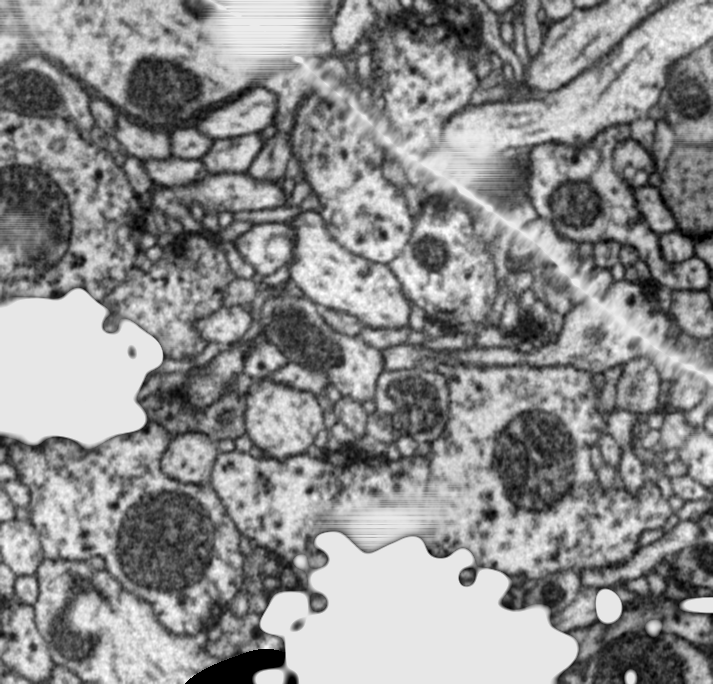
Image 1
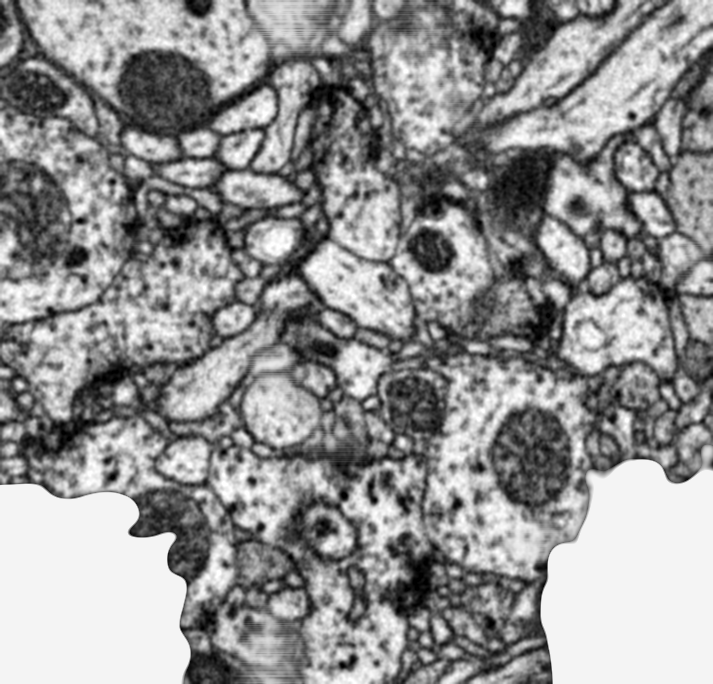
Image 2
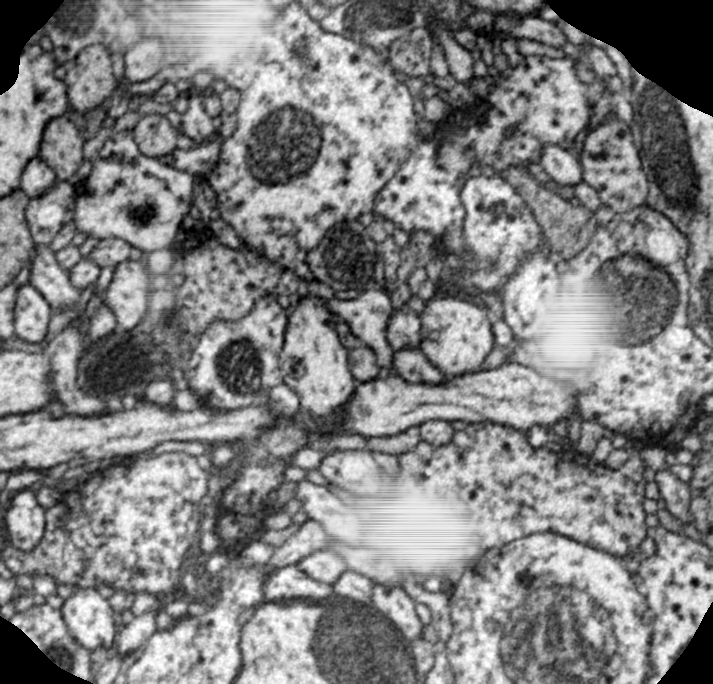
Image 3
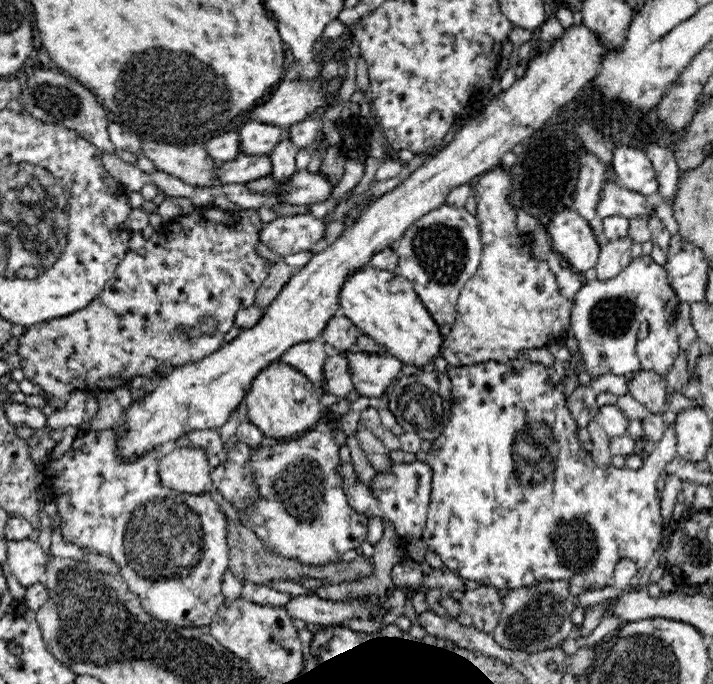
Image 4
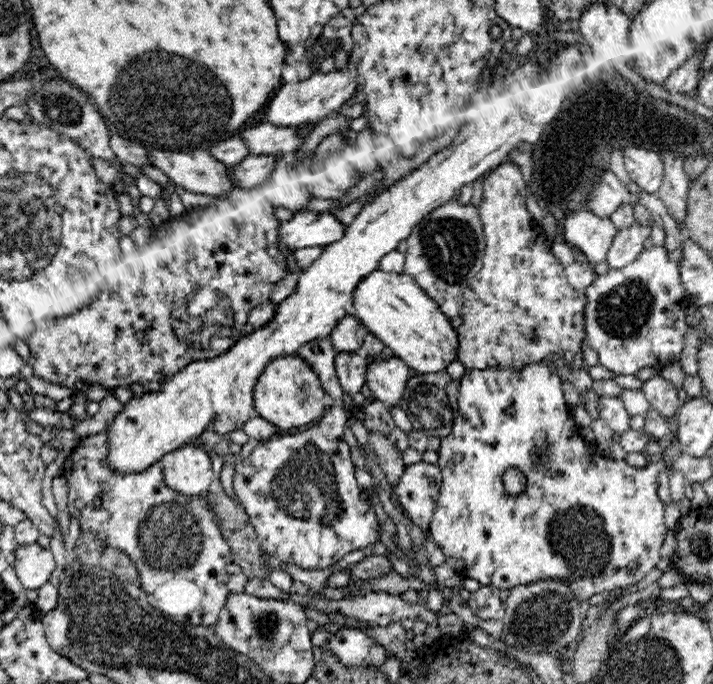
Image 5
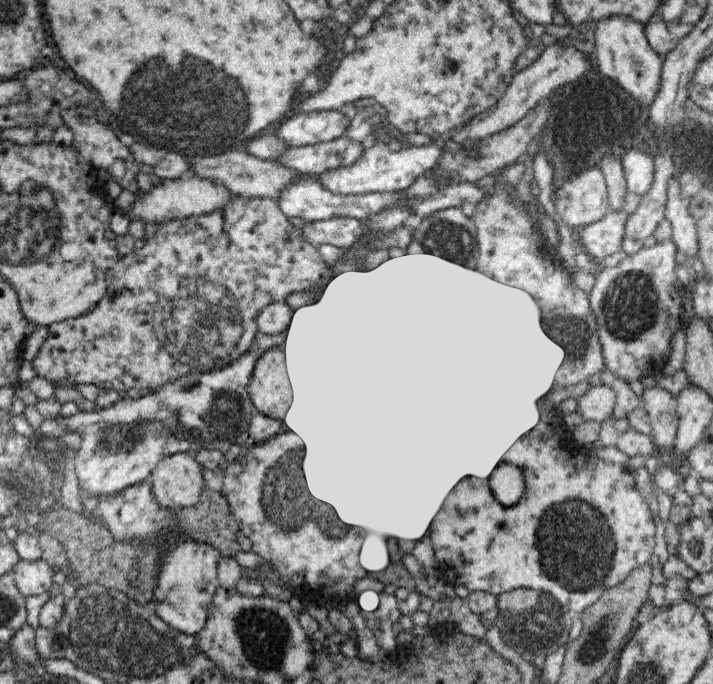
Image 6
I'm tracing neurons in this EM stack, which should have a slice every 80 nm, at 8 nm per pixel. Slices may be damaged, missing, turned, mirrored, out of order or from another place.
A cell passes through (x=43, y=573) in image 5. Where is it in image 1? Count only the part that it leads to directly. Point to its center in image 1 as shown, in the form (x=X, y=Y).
(x=18, y=544)

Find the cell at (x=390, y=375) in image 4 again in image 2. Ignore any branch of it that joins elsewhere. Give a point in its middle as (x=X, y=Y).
(x=358, y=367)

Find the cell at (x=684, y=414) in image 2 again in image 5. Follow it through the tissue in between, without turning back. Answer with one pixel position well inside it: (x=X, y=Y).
(x=583, y=519)

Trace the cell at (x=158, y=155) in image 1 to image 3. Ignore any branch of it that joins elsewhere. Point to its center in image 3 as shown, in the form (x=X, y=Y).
(x=397, y=605)

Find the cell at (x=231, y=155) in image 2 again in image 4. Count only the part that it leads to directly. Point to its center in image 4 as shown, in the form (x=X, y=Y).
(x=256, y=139)

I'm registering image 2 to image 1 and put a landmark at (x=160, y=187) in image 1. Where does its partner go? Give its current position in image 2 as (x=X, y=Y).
(x=156, y=184)

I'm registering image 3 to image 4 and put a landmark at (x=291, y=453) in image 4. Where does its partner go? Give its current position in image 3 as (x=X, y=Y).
(x=475, y=292)

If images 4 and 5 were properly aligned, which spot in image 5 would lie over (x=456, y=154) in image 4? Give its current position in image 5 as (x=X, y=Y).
(x=462, y=151)

